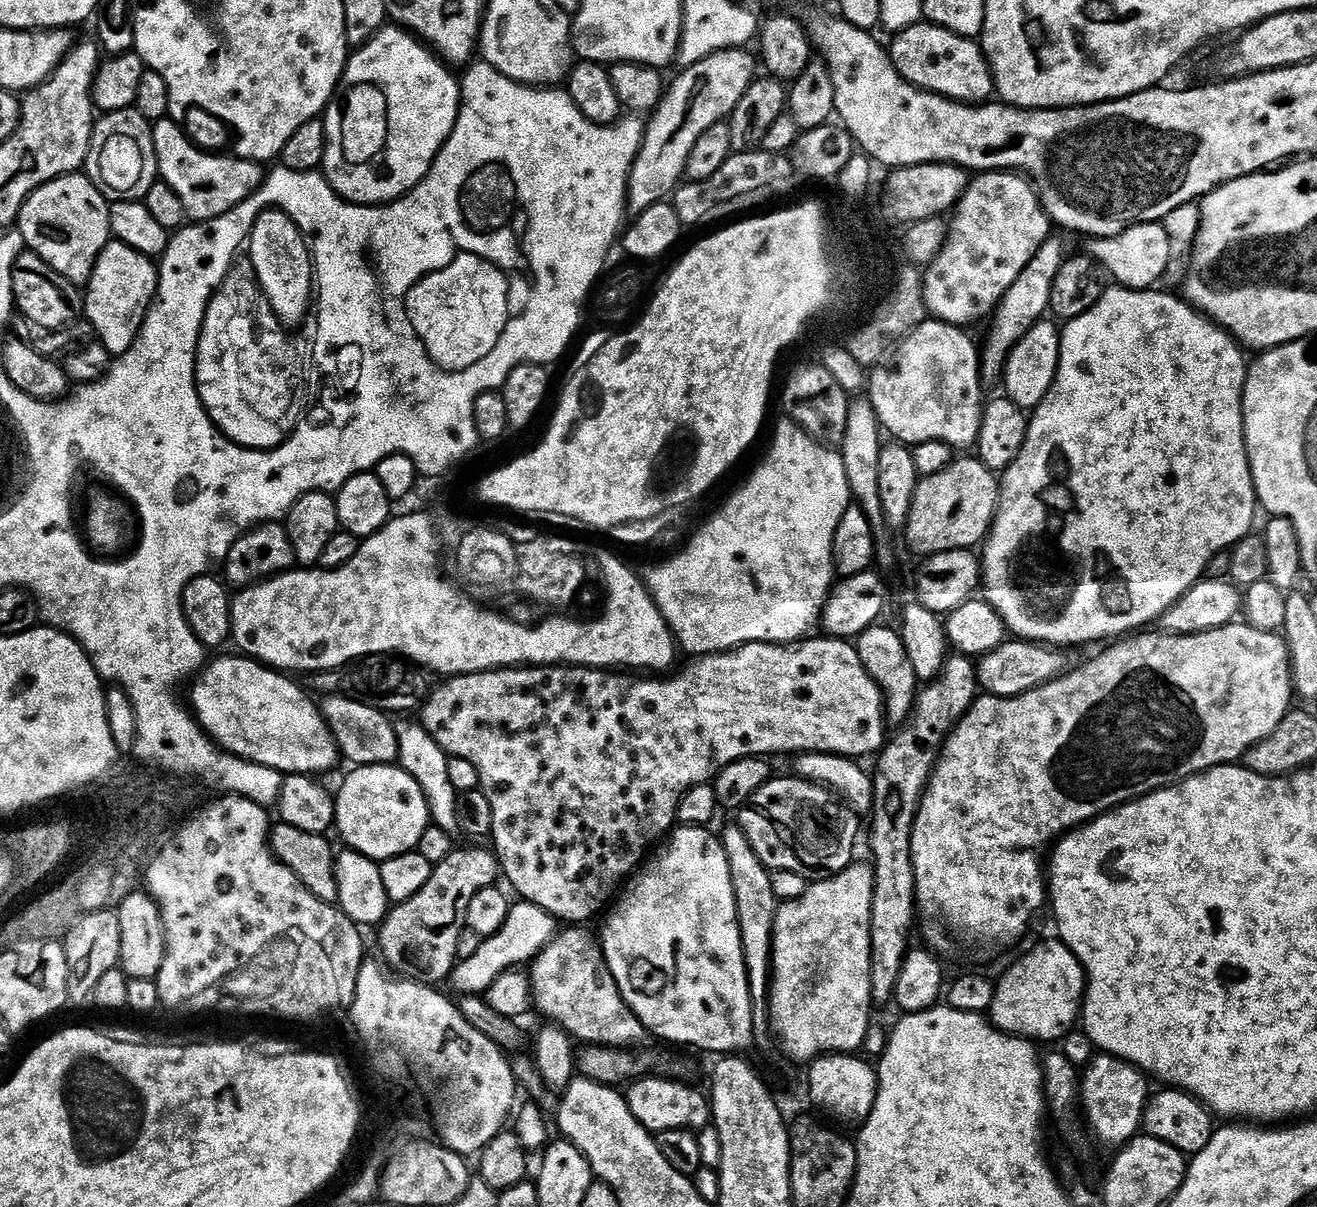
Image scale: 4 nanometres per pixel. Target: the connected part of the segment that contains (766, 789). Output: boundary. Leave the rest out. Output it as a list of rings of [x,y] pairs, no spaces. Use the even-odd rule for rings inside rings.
[[[787,775],[781,780],[767,780],[752,795],[751,807],[761,808],[768,815],[769,822],[776,827],[785,846],[805,864],[805,869],[817,868],[820,874],[843,872],[853,863],[852,851],[856,848],[856,835],[860,832],[857,813],[841,803],[829,789],[810,780]]]

